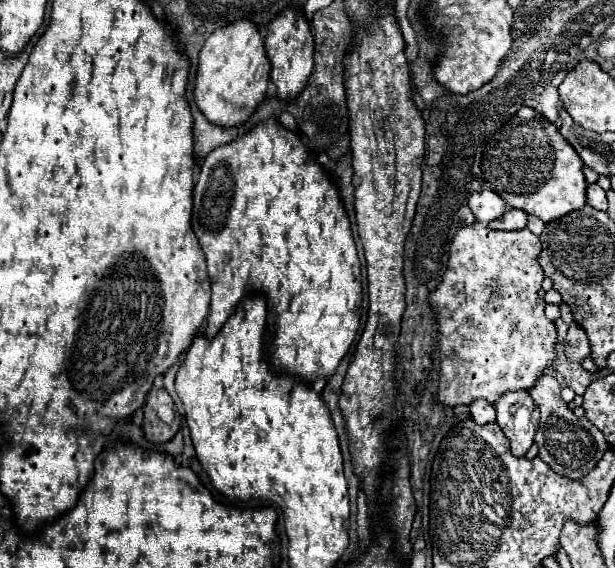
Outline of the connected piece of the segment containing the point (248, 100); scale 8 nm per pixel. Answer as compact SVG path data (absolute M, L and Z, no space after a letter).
M236 19L224 27L218 27L210 33L200 51L200 65L194 87L200 111L212 123L224 127L244 123L266 95L270 69L272 65L266 55L264 39L260 29L250 19Z

